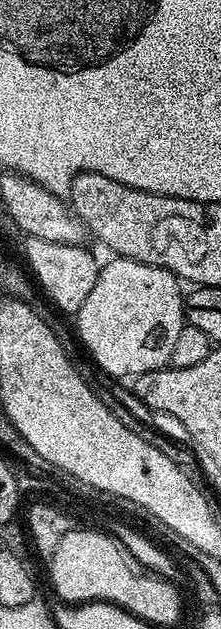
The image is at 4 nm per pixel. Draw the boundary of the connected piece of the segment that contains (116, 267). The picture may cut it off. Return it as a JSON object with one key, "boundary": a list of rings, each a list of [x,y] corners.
{"boundary":[[[110,258],[110,263],[100,268],[97,280],[87,293],[87,301],[75,313],[77,335],[89,350],[92,362],[114,377],[136,377],[148,371],[159,371],[169,363],[175,340],[187,325],[182,280],[167,269],[140,263],[134,259]]]}

